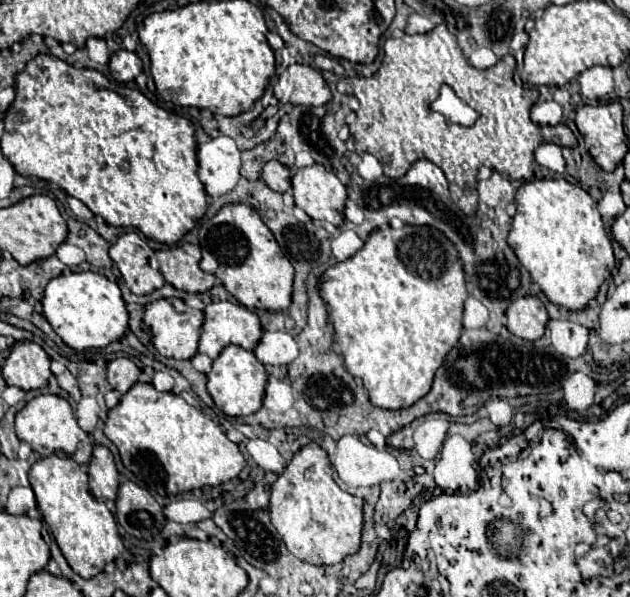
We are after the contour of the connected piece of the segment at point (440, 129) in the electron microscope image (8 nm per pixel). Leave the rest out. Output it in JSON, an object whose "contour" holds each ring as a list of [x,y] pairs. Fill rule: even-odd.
{"contour":[[[437,25],[423,35],[405,33],[399,39],[389,37],[383,49],[383,63],[373,77],[343,77],[336,87],[340,93],[357,97],[361,103],[355,123],[349,125],[351,137],[347,147],[355,153],[377,155],[387,177],[399,179],[415,161],[429,159],[445,173],[453,203],[463,213],[473,215],[478,205],[477,171],[481,165],[499,171],[509,181],[529,181],[533,179],[533,151],[539,143],[577,147],[577,139],[567,125],[539,127],[529,119],[529,109],[538,100],[539,92],[513,81],[516,68],[513,55],[505,55],[489,69],[475,69],[467,63],[457,39],[445,25]],[[443,83],[457,91],[459,99],[475,107],[479,113],[475,125],[447,125],[443,115],[431,111],[429,105],[437,99]]]}

